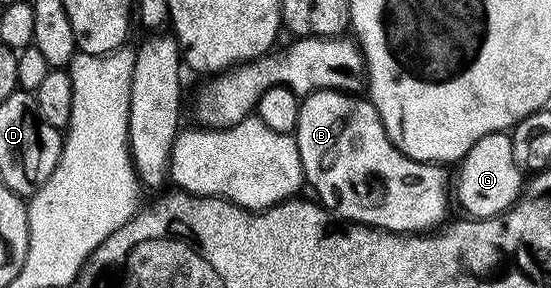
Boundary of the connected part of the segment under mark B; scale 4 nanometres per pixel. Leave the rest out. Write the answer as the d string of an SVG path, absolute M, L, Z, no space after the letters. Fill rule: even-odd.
M341 90L312 91L301 98L295 137L308 189L310 186L317 193L316 201L334 219L349 224L376 226L379 230L391 230L394 234L420 234L436 231L450 217L451 178L445 175L446 167L417 162L399 152L387 136L387 128L383 128L383 120L368 97Z

